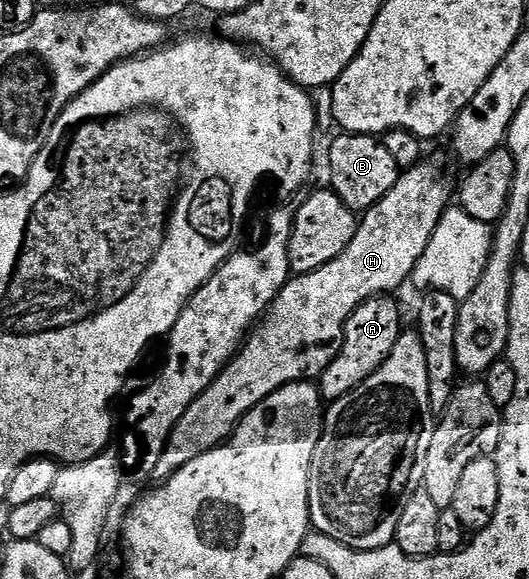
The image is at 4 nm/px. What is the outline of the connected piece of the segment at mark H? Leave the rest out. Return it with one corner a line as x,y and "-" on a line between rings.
424,159
418,165
414,165
411,169
404,169
399,174
397,183
389,191
389,195
385,195
385,199
381,199
373,208
366,210
362,214
361,220
358,222
355,234
353,235
353,243
349,243
349,247
345,247
345,251
341,251
341,255
337,255
337,259
333,259
329,263
325,263
325,267
321,267
312,273
301,273
292,276
285,288
279,292
277,299
272,303
269,312
266,314
265,320
258,326
255,332
246,338
245,344
240,348
237,356
232,360
231,364
219,374
219,378
215,380
208,389
198,397
189,407
189,411
185,411
185,415
181,415
181,419
177,423
177,427
173,427
173,431
167,440
165,451
161,451
161,459
157,459
157,467
155,468
153,477
156,482
162,483
169,480
173,474
181,467
185,467
185,463
189,463
193,459
197,459
197,455
201,455
205,451
215,449
223,444
235,429
239,426
243,416
247,414
253,407
257,407
257,403
261,403
269,395
273,395
273,391
277,391
281,387
285,387
291,381
306,381
308,379
318,378
329,367
329,363
336,355
339,354
340,342
343,339
343,329
347,325
349,315
353,315
353,311
357,311
357,307
361,307
361,303
365,303
374,297
382,297
384,295
394,294
398,285
407,285
412,271
417,267
417,259
421,259
421,255
425,255
425,247
429,247
429,239
433,235
433,231
437,227
437,223
441,219
441,215
452,204
453,189
447,186
447,181
443,178
443,173
434,165
430,159

